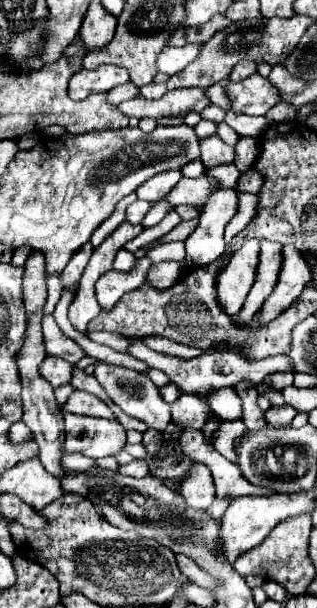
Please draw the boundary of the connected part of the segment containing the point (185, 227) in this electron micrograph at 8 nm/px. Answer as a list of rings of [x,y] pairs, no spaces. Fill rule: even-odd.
[[[198,218],[196,220],[188,220],[188,222],[180,222],[174,230],[170,230],[164,238],[160,238],[160,240],[156,240],[156,242],[150,242],[148,246],[144,246],[144,250],[146,252],[150,252],[152,248],[156,248],[156,246],[160,246],[160,244],[164,244],[164,242],[174,242],[174,240],[186,240],[192,232],[194,232],[194,228],[198,226]]]

